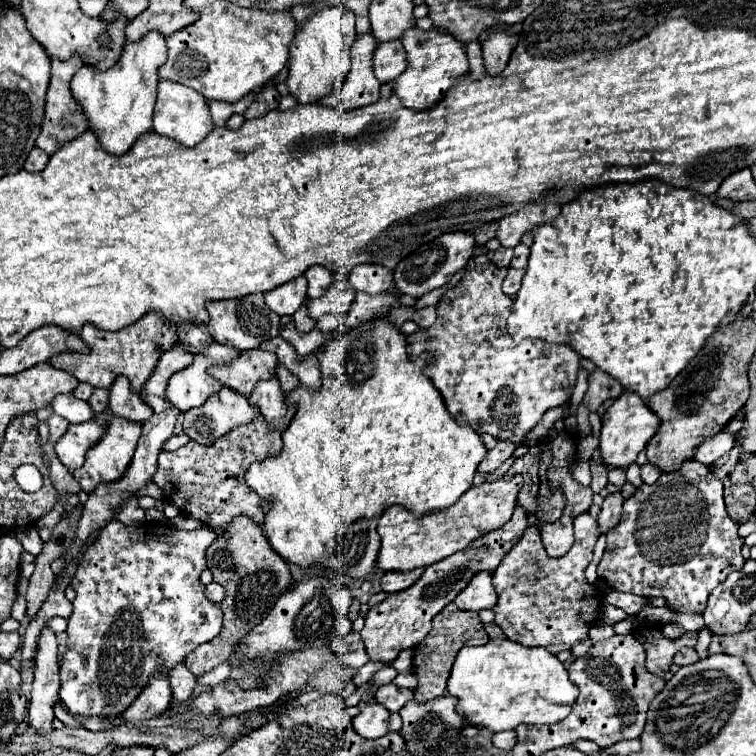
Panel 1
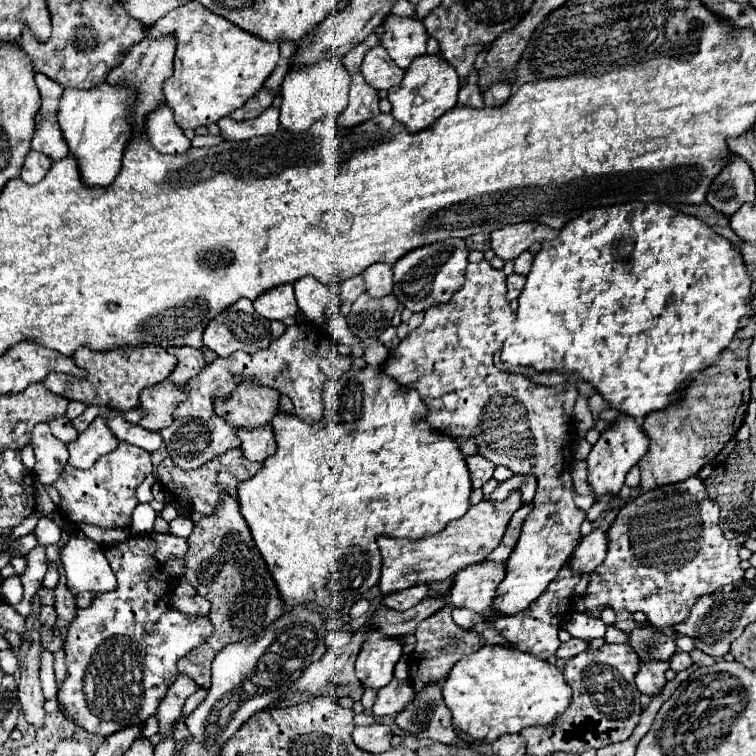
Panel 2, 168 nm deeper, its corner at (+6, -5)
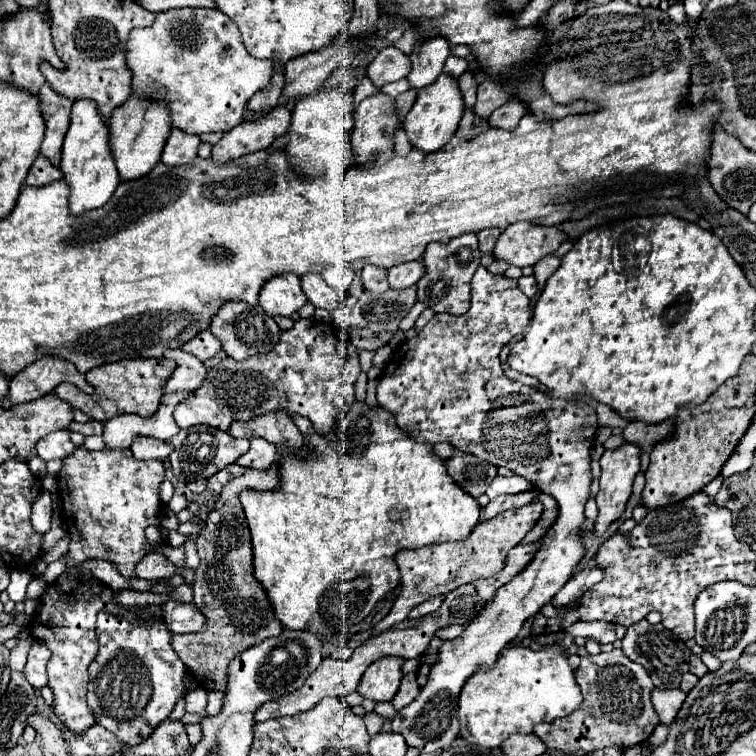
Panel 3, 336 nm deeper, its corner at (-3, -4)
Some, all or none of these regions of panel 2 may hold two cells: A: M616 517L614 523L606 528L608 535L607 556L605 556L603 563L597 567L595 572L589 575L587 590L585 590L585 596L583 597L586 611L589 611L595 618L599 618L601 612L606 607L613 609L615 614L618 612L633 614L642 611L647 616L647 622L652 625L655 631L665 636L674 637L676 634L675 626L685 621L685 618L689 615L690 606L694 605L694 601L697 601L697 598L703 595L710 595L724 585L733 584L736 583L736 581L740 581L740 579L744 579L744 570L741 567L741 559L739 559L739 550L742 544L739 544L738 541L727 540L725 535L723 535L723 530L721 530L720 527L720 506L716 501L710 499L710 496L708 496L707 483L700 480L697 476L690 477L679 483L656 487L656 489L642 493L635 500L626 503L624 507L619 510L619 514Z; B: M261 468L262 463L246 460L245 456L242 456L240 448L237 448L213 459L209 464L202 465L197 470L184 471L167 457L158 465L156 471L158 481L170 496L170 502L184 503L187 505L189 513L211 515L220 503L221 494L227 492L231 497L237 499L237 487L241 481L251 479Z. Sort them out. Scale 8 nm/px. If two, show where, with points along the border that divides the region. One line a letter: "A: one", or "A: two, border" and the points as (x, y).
A: one
B: one

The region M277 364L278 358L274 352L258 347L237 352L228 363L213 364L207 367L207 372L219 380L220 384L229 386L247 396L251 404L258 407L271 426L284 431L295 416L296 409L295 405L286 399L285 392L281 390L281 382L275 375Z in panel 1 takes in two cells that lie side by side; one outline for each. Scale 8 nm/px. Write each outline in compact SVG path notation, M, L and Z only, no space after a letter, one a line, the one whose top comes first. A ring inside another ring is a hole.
M260 347L237 352L228 363L207 367L209 375L249 397L258 380L272 377L278 364L277 355Z
M275 374L256 381L248 400L258 407L271 426L280 431L284 431L295 416L295 405L286 399L285 392L281 390L281 382Z

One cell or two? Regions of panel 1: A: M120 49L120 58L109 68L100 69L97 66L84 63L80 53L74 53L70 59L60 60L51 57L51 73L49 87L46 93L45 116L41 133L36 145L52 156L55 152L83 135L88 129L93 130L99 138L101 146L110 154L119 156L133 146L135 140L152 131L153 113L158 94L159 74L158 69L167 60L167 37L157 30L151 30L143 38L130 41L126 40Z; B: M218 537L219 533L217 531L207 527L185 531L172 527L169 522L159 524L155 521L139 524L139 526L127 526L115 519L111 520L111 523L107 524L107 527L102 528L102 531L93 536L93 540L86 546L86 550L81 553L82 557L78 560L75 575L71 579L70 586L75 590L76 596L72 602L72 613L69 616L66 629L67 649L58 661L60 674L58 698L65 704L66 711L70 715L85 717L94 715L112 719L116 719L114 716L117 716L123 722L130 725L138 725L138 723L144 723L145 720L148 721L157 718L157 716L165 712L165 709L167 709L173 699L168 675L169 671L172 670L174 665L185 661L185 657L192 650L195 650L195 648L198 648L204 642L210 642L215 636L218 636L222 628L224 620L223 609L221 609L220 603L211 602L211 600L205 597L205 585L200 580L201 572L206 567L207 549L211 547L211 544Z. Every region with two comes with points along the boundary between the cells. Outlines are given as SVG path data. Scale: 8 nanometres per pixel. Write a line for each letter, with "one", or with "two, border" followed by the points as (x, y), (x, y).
A: two, border (83, 62), (72, 75), (69, 86), (72, 96), (87, 117), (89, 128)
B: two, border (167, 673), (155, 671), (139, 690), (135, 699), (121, 713), (121, 717)

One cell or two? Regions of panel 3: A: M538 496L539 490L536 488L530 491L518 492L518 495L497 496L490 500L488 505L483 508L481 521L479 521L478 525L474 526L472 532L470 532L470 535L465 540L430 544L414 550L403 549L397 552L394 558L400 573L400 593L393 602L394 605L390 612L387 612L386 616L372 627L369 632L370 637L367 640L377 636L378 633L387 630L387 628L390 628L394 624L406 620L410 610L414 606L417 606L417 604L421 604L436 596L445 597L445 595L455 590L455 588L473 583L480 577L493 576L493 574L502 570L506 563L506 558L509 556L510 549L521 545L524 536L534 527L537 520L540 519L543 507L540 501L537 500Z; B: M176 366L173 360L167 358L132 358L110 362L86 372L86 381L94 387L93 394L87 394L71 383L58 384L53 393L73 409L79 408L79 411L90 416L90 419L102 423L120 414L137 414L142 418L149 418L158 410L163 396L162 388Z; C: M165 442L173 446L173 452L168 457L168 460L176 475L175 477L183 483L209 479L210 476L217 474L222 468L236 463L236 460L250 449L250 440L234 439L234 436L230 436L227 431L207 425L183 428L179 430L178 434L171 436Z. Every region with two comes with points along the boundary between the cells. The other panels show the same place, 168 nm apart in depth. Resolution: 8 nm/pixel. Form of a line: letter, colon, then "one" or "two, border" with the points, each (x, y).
A: two, border (536, 500), (533, 499), (520, 507), (513, 507), (498, 512), (491, 517), (481, 519)
B: one
C: one

